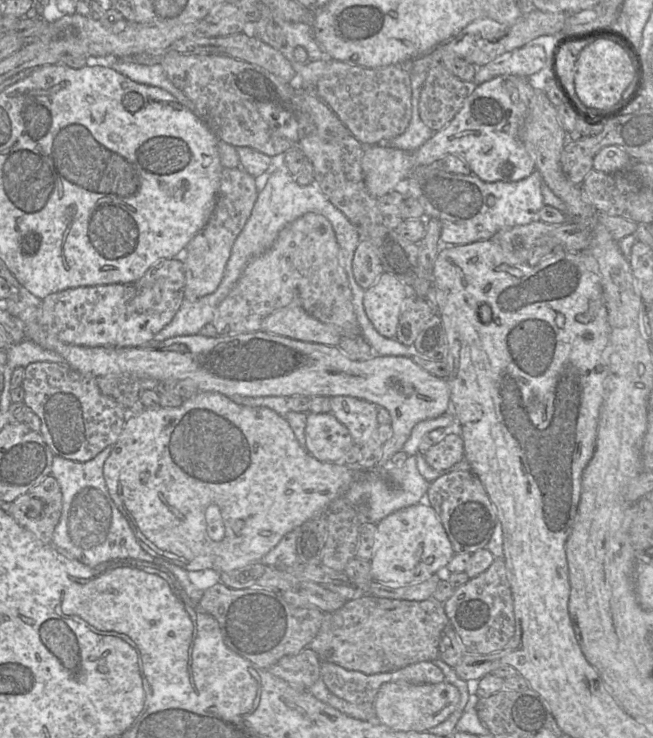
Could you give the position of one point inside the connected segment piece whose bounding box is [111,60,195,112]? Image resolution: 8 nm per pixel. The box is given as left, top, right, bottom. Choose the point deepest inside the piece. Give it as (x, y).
(154, 75)

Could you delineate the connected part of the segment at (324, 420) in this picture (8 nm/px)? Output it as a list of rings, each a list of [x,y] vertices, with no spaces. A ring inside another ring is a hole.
[[[331,412],[307,413],[306,451],[322,462],[340,463],[353,445],[348,428]]]

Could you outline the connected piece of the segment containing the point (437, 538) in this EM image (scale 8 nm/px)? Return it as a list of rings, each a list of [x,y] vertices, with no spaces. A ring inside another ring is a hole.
[[[425,501],[419,502],[415,505],[397,510],[396,512],[388,515],[384,519],[382,519],[379,523],[376,524],[376,532],[375,532],[375,541],[374,541],[374,554],[372,559],[370,560],[371,564],[371,575],[374,581],[381,582],[385,585],[412,585],[416,583],[420,583],[424,580],[428,580],[431,576],[435,574],[442,573],[446,571],[445,566],[449,563],[451,558],[454,556],[454,551],[452,549],[452,545],[448,536],[445,532],[445,529],[437,516],[436,511]]]

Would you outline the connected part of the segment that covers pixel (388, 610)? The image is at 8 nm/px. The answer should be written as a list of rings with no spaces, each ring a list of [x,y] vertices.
[[[363,595],[333,612],[324,612],[321,627],[309,643],[320,661],[331,662],[348,670],[365,674],[390,672],[422,661],[439,658],[439,642],[443,631],[450,626],[443,604],[430,598],[422,601],[399,600]]]

